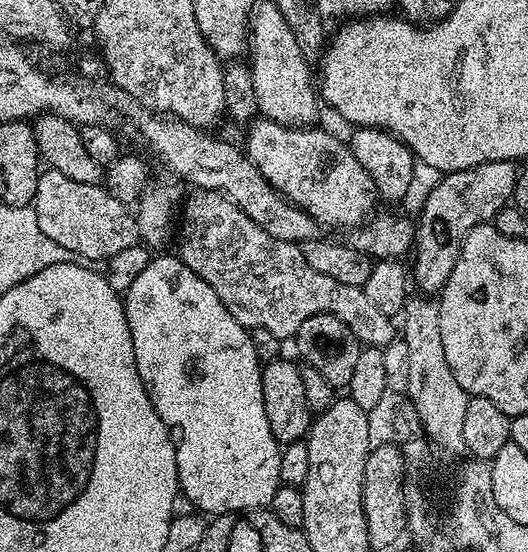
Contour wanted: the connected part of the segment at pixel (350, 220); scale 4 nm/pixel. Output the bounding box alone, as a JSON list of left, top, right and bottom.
[244,117,378,232]

